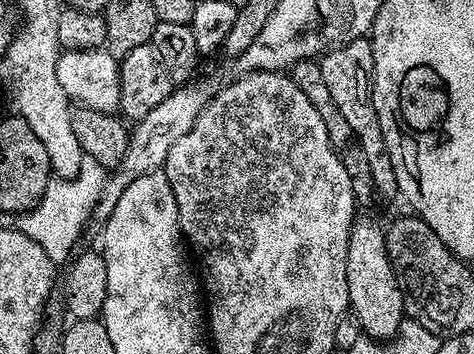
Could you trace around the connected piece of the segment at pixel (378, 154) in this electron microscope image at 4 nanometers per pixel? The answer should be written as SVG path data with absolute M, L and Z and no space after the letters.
M368 38L352 39L350 43L342 43L328 51L319 59L323 82L331 92L339 113L343 113L347 125L351 125L353 138L363 149L363 157L367 157L367 169L371 173L373 190L378 196L398 194L395 181L395 165L391 165L391 153L387 153L387 141L383 141L383 129L379 125L379 117L373 104L373 45Z

